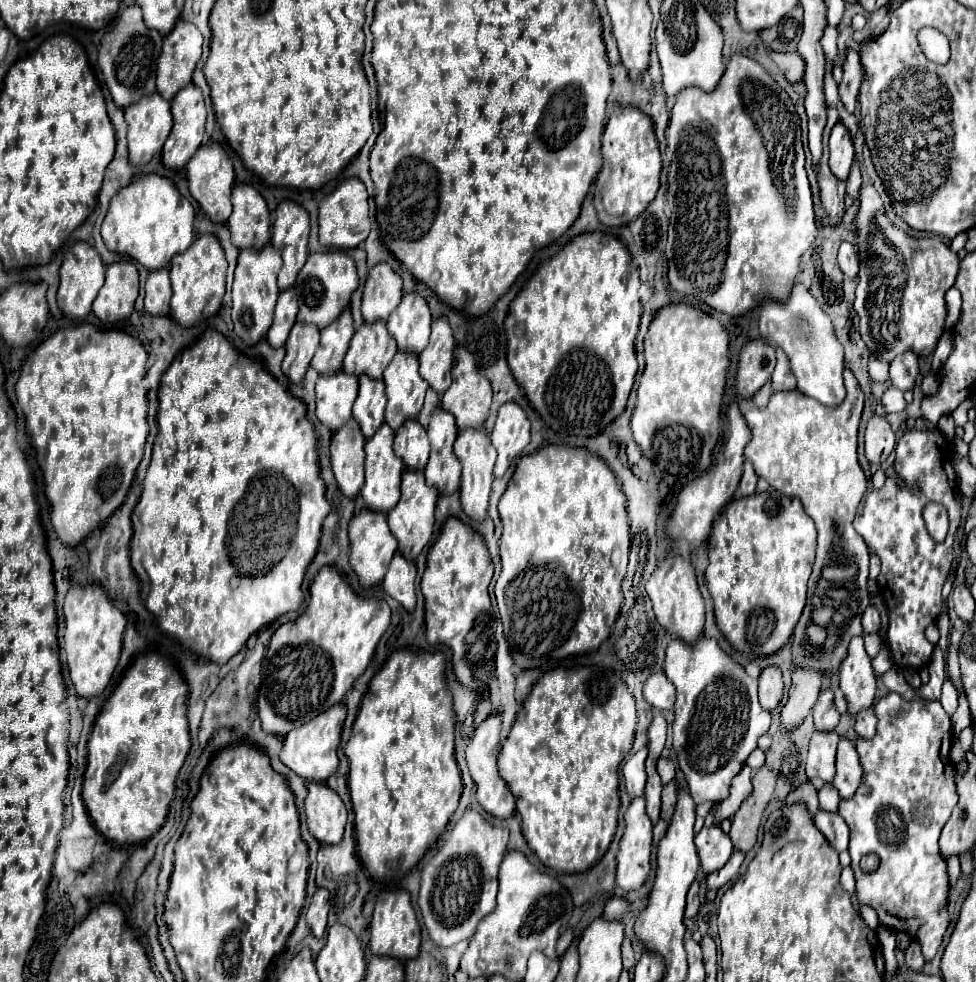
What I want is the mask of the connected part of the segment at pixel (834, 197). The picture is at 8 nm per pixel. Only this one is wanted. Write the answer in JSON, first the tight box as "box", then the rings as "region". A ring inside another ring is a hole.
{"box":[818,108,846,227],"region":[[[827,108],[827,123],[822,136],[823,155],[820,169],[818,169],[818,183],[820,183],[820,201],[828,213],[828,219],[832,227],[838,227],[844,217],[844,197],[846,197],[846,181],[840,181],[832,175],[828,167],[829,149],[828,140],[831,129],[839,121],[840,117],[835,108]]]}

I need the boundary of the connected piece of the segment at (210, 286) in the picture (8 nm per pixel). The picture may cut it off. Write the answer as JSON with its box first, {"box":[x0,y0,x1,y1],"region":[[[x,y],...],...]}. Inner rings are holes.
{"box":[170,235,226,327],"region":[[[200,235],[184,253],[176,255],[170,263],[170,281],[172,281],[172,303],[170,317],[182,327],[194,327],[200,321],[218,313],[222,297],[226,293],[226,257],[214,235]]]}

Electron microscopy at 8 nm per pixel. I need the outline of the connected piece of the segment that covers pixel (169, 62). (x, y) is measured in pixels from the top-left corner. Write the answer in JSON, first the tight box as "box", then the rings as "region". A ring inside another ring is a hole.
{"box":[156,19,202,101],"region":[[[180,19],[176,23],[176,27],[172,29],[172,33],[164,37],[164,45],[162,45],[162,53],[160,53],[158,69],[156,69],[158,93],[166,101],[170,101],[180,89],[184,89],[192,81],[192,73],[194,73],[194,67],[196,67],[200,55],[202,55],[202,35],[200,35],[200,31],[196,27],[192,27],[192,23],[184,23]]]}

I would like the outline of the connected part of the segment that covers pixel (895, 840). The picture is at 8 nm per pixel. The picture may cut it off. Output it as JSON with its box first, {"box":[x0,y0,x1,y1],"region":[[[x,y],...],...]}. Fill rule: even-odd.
{"box":[838,693,956,961],"region":[[[888,693],[874,705],[878,717],[876,735],[872,739],[858,739],[856,749],[864,769],[862,783],[850,799],[840,799],[838,813],[850,827],[850,855],[852,869],[856,875],[856,899],[860,905],[870,905],[882,925],[894,931],[906,931],[914,941],[920,943],[926,961],[932,961],[942,937],[948,929],[948,863],[940,853],[940,831],[956,805],[956,767],[950,761],[950,717],[938,701],[912,699],[906,701],[898,693]],[[866,853],[880,857],[880,867],[872,873],[860,869],[860,859]]]}

